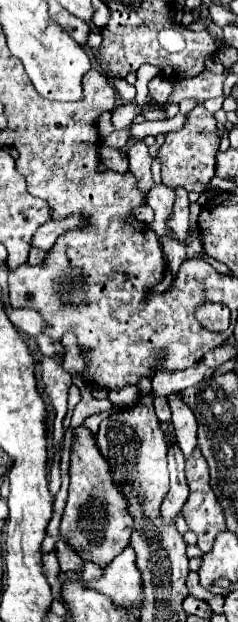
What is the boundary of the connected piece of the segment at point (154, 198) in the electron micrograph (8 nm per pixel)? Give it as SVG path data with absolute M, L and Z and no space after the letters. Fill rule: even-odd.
M158 183L158 185L152 185L152 189L148 191L146 195L146 205L150 205L154 209L154 223L150 225L156 235L164 235L166 233L166 219L172 211L172 203L174 203L174 189L164 185L164 183Z

